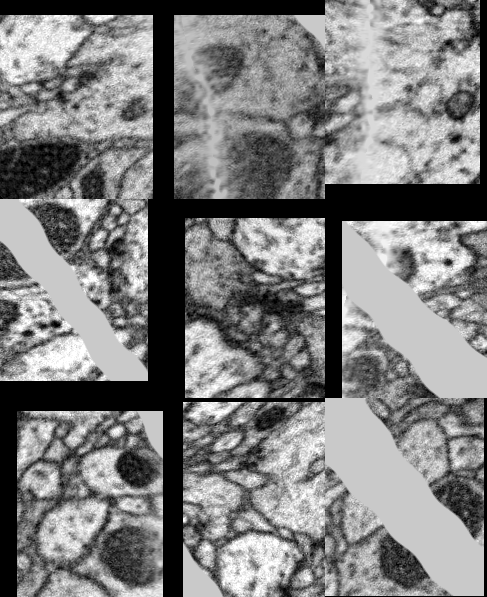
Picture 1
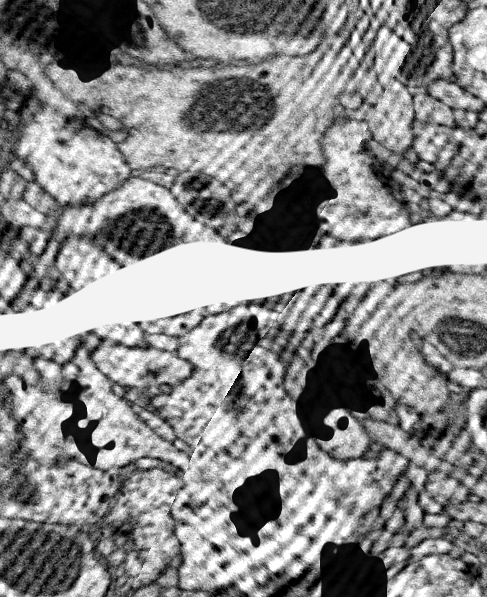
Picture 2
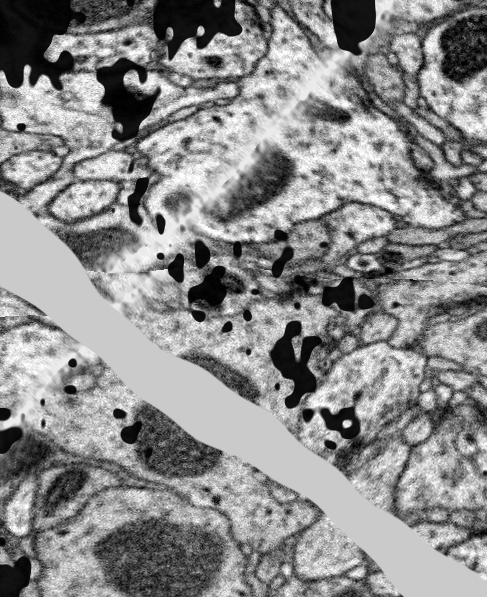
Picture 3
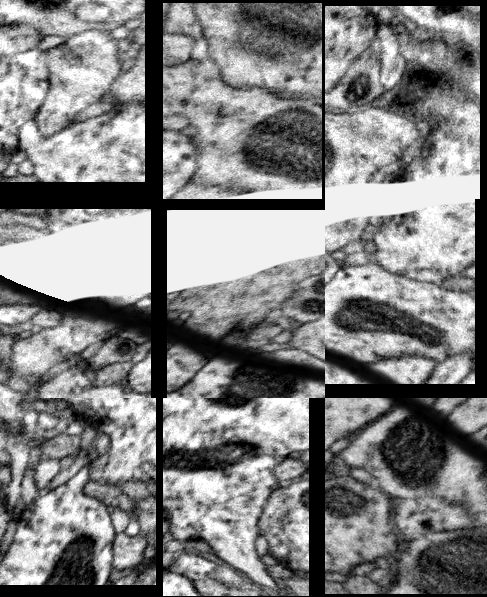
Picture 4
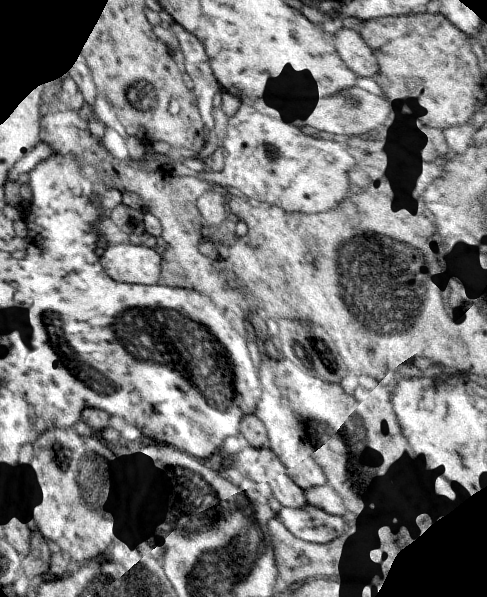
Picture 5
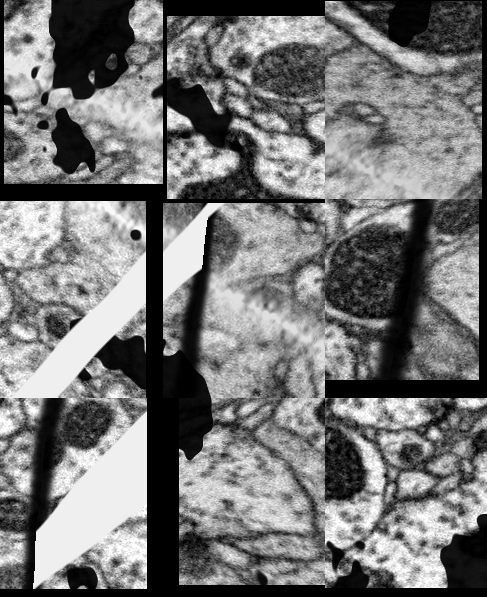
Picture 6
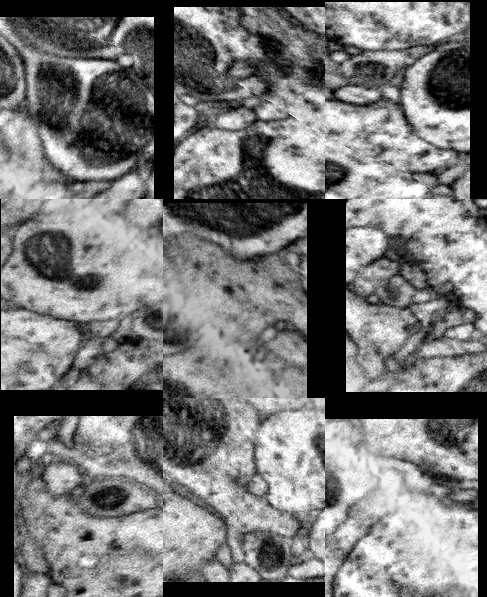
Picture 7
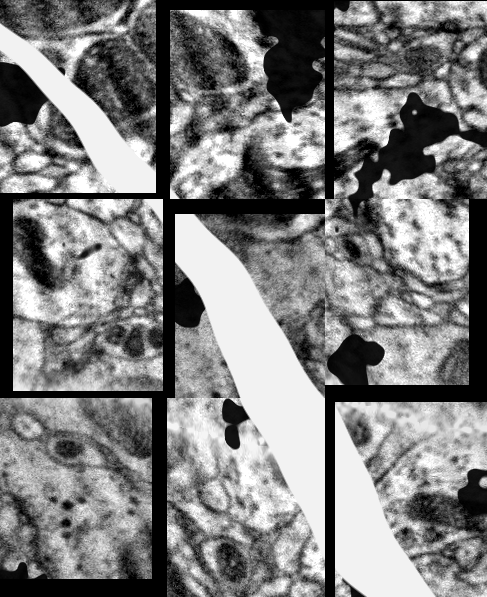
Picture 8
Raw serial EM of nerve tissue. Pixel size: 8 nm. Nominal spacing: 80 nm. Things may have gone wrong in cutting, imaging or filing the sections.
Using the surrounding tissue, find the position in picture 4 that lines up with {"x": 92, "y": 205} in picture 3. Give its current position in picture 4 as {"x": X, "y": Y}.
{"x": 387, "y": 360}

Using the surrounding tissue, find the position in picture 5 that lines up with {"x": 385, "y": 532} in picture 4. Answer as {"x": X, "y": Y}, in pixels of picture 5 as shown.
{"x": 99, "y": 537}

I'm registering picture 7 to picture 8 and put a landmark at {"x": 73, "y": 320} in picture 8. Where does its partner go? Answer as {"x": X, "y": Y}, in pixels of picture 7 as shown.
{"x": 102, "y": 313}

